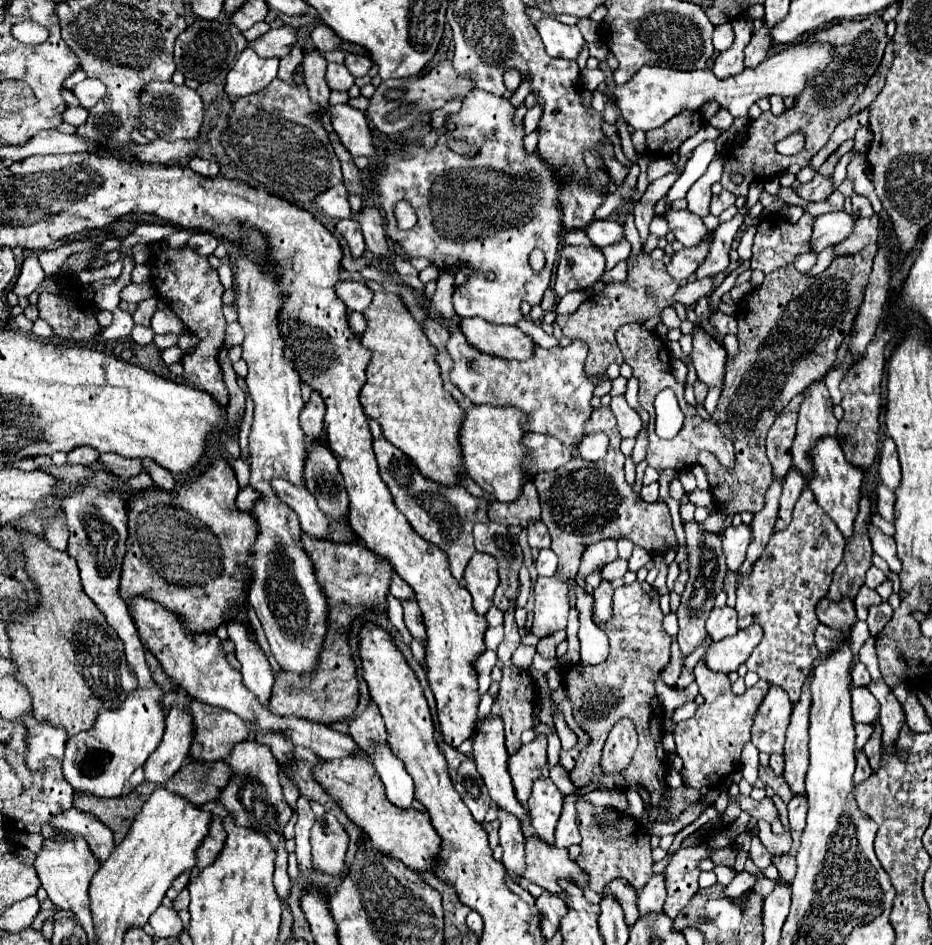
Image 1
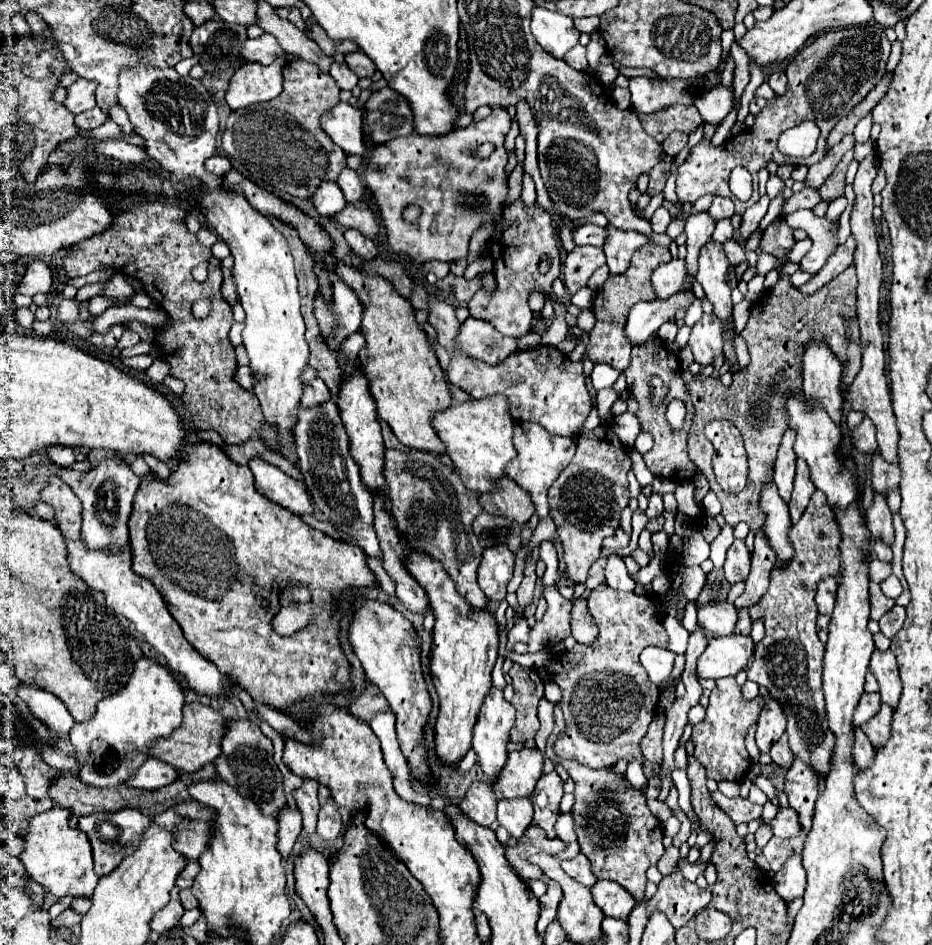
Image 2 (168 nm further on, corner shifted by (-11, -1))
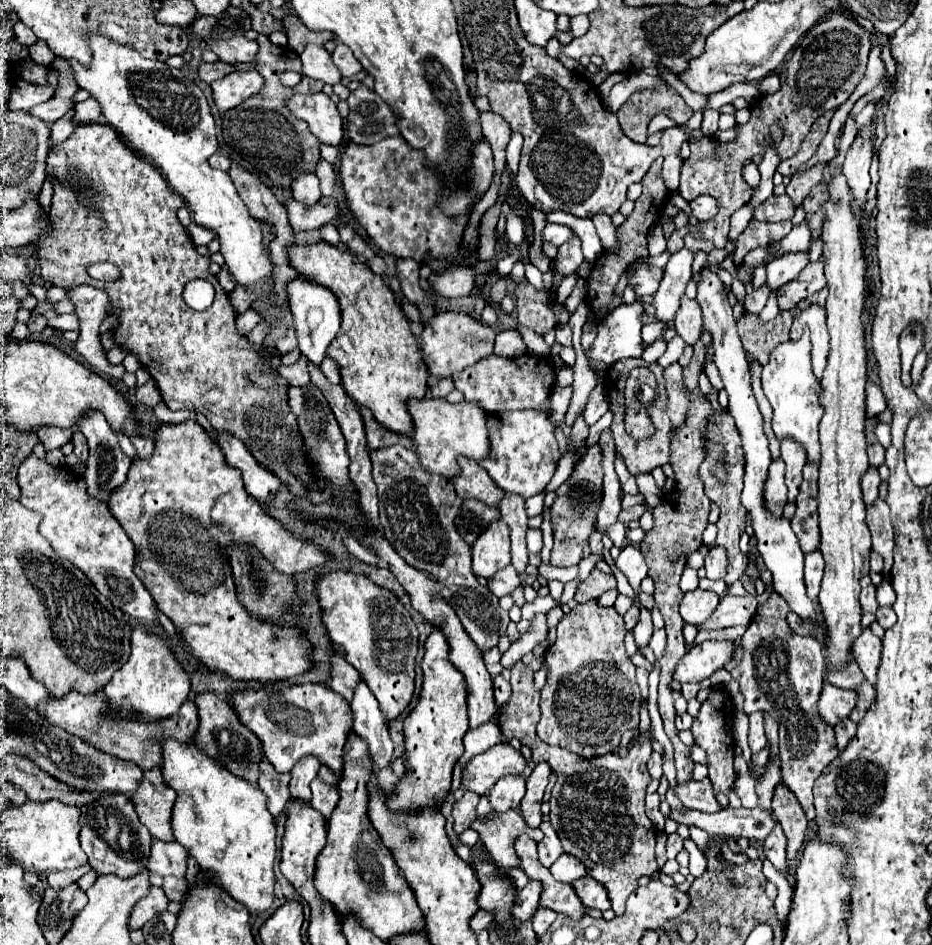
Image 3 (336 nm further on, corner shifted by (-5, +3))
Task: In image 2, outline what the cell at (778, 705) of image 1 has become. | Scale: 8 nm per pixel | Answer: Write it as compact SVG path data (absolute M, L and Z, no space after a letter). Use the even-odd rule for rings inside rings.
M770 699L764 707L764 713L758 719L758 729L756 729L756 745L760 753L768 753L784 733L786 733L784 709L776 699Z

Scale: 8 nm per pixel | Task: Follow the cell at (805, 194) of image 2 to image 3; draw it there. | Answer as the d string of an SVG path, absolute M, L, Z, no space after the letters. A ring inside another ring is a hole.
M772 195L754 209L752 219L778 223L778 221L792 219L792 215L794 215L794 205L790 205L790 199L786 195Z

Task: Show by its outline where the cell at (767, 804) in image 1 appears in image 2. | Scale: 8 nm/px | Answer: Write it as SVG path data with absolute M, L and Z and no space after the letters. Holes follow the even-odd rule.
M714 791L712 793L712 799L714 799L714 803L720 805L722 811L726 811L730 815L730 819L736 825L738 823L750 823L750 821L762 817L762 805L756 805L750 799L744 799L744 797L730 799L730 797L722 795L720 791Z

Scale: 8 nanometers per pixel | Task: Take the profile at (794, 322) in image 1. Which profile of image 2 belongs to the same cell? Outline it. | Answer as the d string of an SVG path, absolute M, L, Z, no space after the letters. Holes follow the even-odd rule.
M850 265L844 273L840 273L840 277L832 279L830 283L826 283L822 289L818 289L812 295L804 295L800 289L796 289L790 283L790 275L782 275L780 281L752 305L750 319L744 331L740 333L750 351L750 365L734 371L734 383L730 387L716 383L712 377L708 379L696 377L688 385L692 403L696 407L694 425L690 429L690 443L692 443L690 457L710 481L710 489L720 499L722 515L728 525L734 527L740 521L746 521L752 531L764 525L766 513L760 509L760 491L768 481L772 481L776 451L788 427L786 401L794 393L796 395L802 393L802 357L804 357L806 343L810 339L828 343L830 349L836 353L836 357L844 365L848 361L846 349L850 341L846 331L854 313L856 313L856 267L854 265ZM713 420L732 421L744 437L744 445L748 453L748 483L744 491L740 493L728 495L722 491L716 481L712 467L714 447L705 437L703 429L705 424Z

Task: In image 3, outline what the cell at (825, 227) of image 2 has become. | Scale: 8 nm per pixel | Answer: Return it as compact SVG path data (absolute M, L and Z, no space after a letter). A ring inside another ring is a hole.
M790 253L786 257L774 259L766 265L766 285L776 291L780 285L790 283L798 273L810 263L808 253Z

